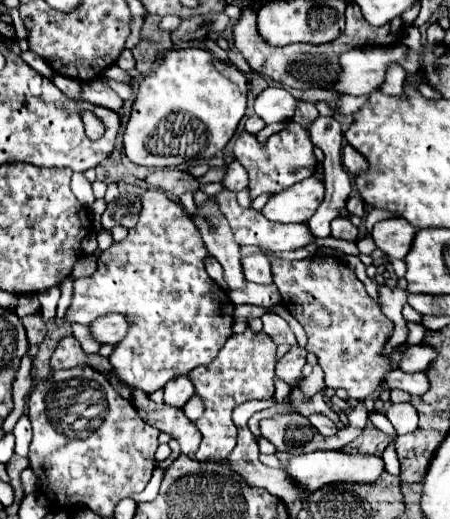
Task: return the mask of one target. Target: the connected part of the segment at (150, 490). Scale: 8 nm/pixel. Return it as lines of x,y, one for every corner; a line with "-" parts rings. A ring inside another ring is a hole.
155,468
154,471
159,471
161,474
153,474
144,491
131,496
131,498
133,498
136,502
150,502
158,496
163,480
162,474
165,470

